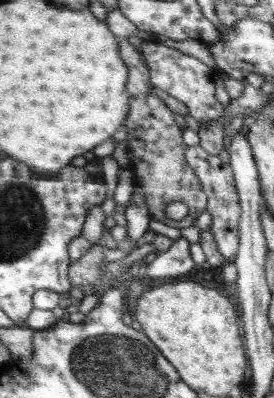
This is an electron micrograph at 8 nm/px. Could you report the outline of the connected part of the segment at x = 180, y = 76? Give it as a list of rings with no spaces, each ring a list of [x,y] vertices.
[[[142,41],[141,51],[151,70],[151,83],[154,83],[156,88],[163,89],[169,95],[185,103],[189,109],[189,115],[194,117],[199,125],[205,119],[213,120],[215,117],[223,115],[226,106],[215,98],[215,79],[218,75],[215,69],[207,66],[201,60],[165,46],[159,41]]]

